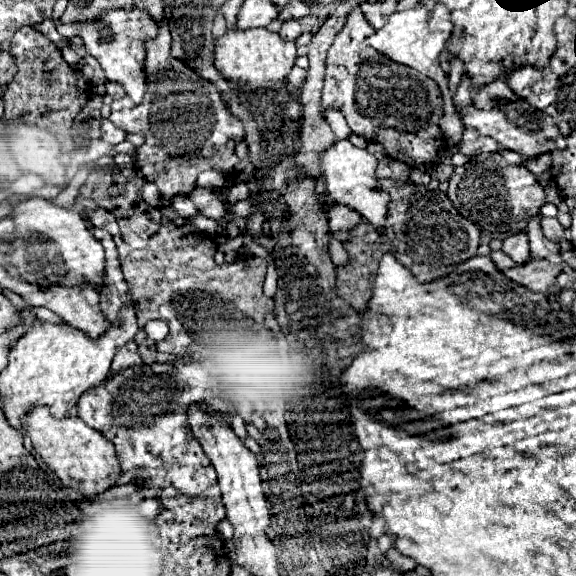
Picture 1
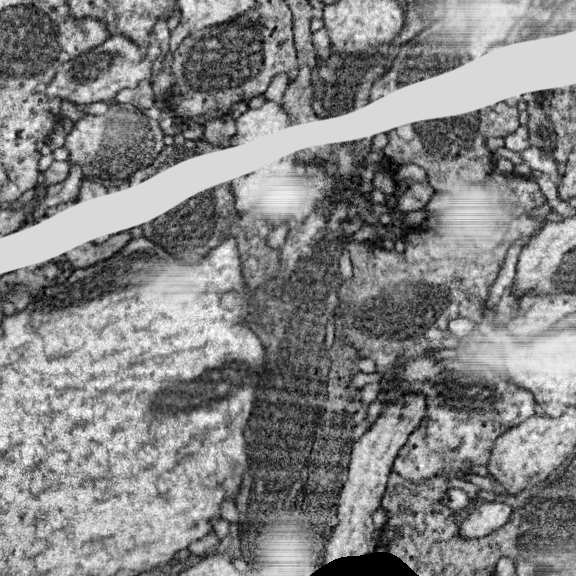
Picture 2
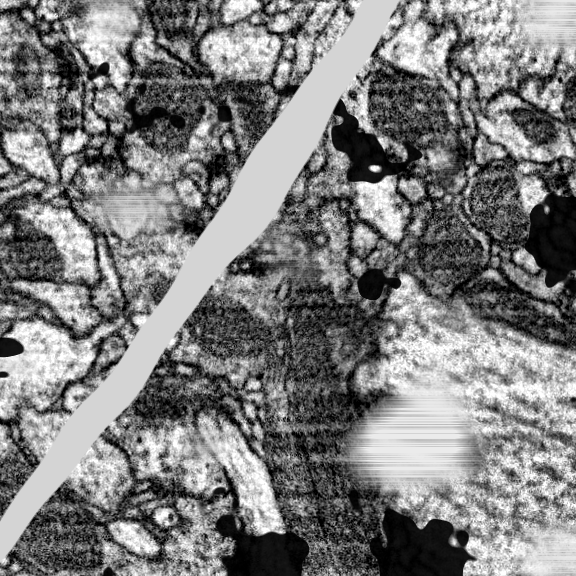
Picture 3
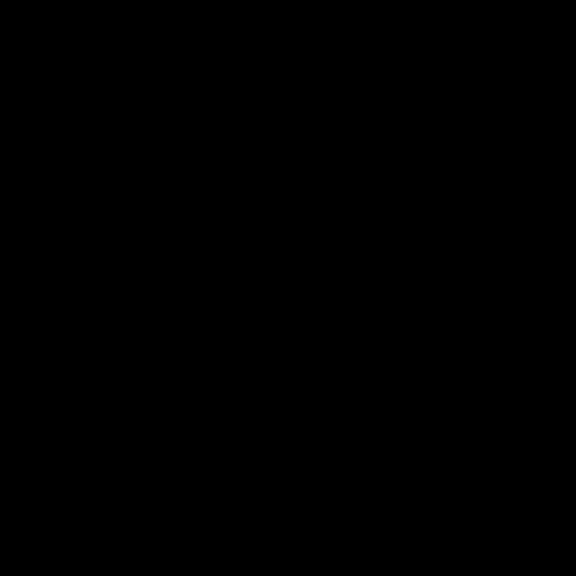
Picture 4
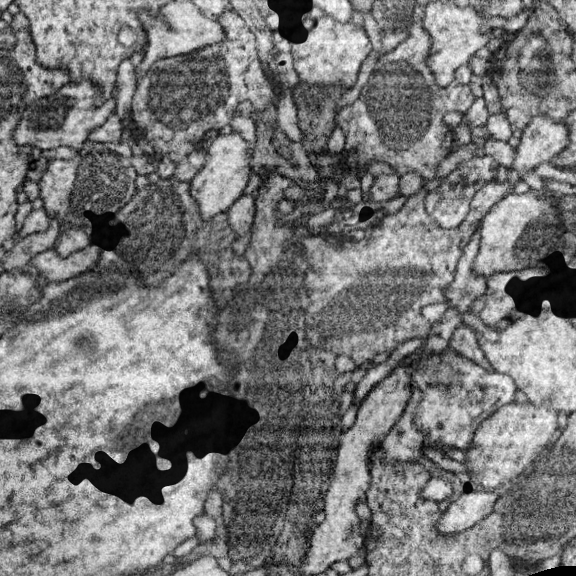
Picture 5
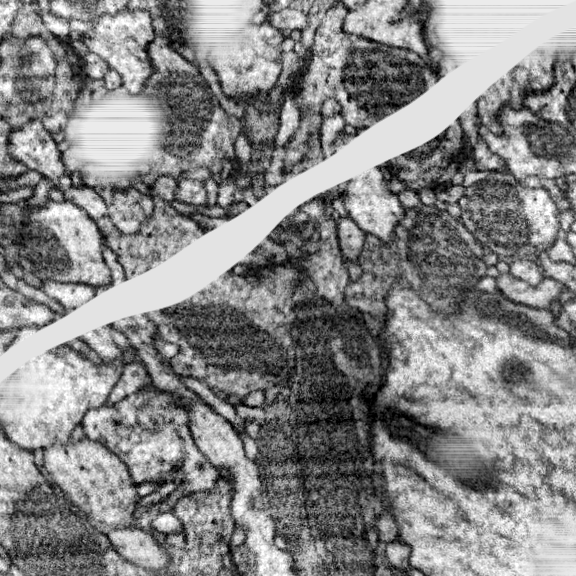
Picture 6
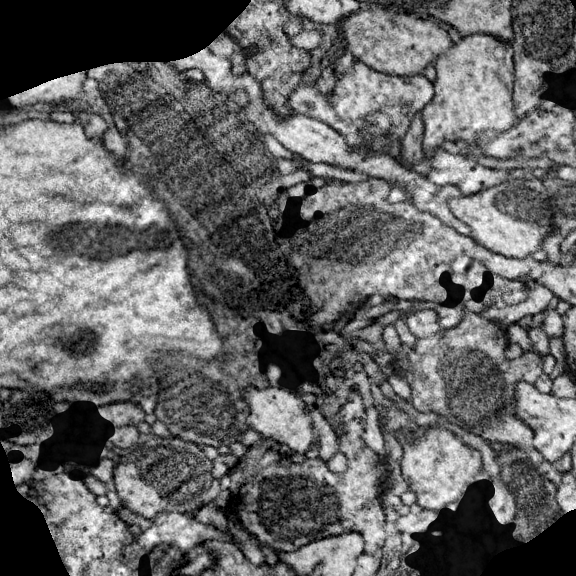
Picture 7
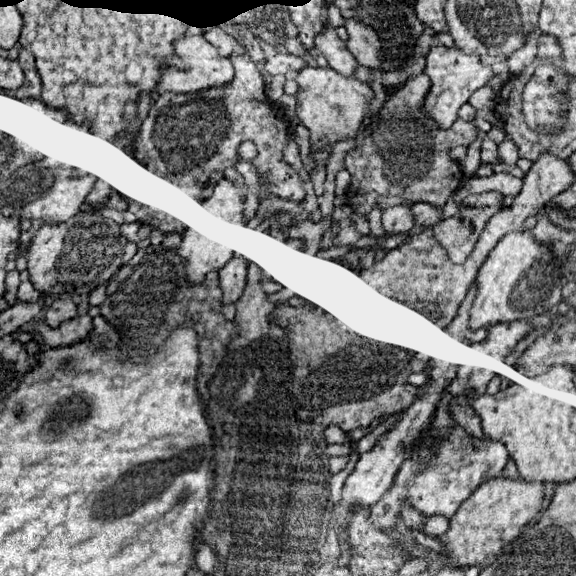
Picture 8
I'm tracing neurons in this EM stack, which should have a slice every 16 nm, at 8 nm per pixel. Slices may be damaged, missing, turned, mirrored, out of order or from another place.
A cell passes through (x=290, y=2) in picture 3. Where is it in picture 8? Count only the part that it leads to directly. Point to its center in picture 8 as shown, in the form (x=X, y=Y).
(x=294, y=47)

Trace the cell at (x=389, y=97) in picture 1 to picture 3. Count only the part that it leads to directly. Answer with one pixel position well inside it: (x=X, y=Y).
(x=417, y=121)

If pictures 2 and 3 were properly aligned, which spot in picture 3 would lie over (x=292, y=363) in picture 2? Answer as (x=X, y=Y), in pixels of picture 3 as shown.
(x=321, y=387)

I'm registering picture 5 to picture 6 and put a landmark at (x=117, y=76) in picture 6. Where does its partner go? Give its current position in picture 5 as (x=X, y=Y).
(x=457, y=71)

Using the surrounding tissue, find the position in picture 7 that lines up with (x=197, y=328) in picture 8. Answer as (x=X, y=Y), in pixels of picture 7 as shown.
(x=224, y=346)

